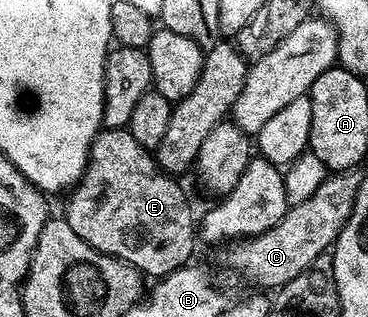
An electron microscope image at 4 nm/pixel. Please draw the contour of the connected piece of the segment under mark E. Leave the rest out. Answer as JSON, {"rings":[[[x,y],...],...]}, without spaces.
{"rings":[[[127,128],[103,129],[93,139],[87,166],[83,172],[83,178],[70,190],[69,196],[71,196],[71,202],[67,205],[65,220],[69,223],[69,227],[73,227],[73,231],[77,231],[77,235],[81,235],[81,239],[85,239],[85,243],[89,243],[89,247],[93,247],[110,257],[116,257],[119,261],[128,261],[134,269],[139,270],[140,273],[146,275],[148,278],[158,279],[165,277],[167,274],[177,271],[181,266],[188,264],[192,260],[191,252],[195,249],[195,241],[197,242],[197,217],[191,214],[191,205],[187,202],[186,191],[175,181],[178,180],[172,174],[165,173],[159,168],[159,164],[155,161],[152,150],[141,147],[141,143],[137,143],[137,139],[133,139],[133,135]]]}

